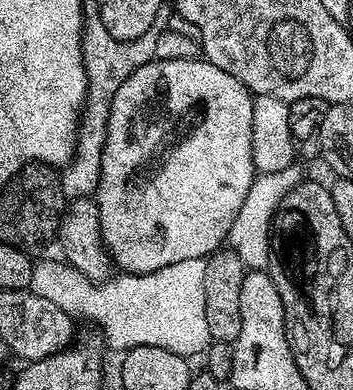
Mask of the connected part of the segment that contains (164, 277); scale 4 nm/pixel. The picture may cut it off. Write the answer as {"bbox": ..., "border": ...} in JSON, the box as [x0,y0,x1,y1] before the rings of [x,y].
{"bbox":[31,258,211,358],"border":[[[187,258],[187,262],[175,262],[154,272],[117,274],[100,282],[88,280],[69,263],[58,260],[38,259],[34,263],[31,290],[39,298],[55,302],[69,316],[82,316],[98,324],[111,347],[128,350],[135,346],[163,346],[186,358],[208,349],[211,337],[203,294],[205,260]]]}

